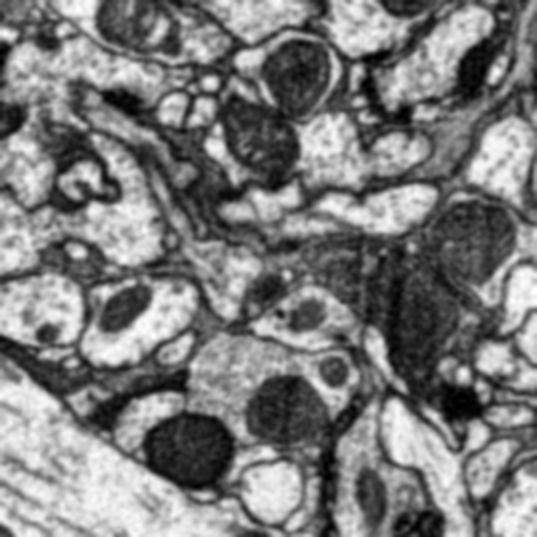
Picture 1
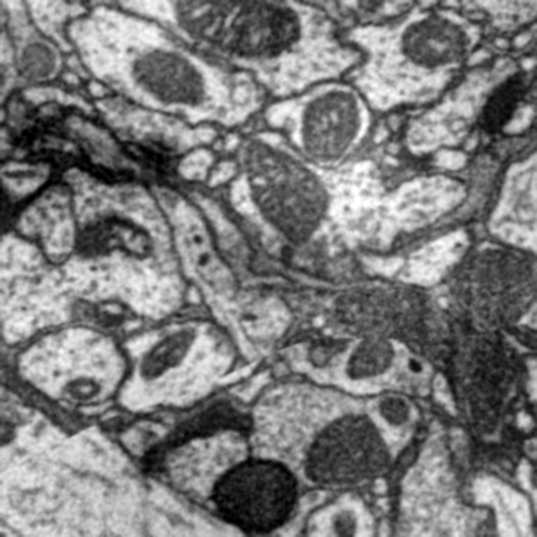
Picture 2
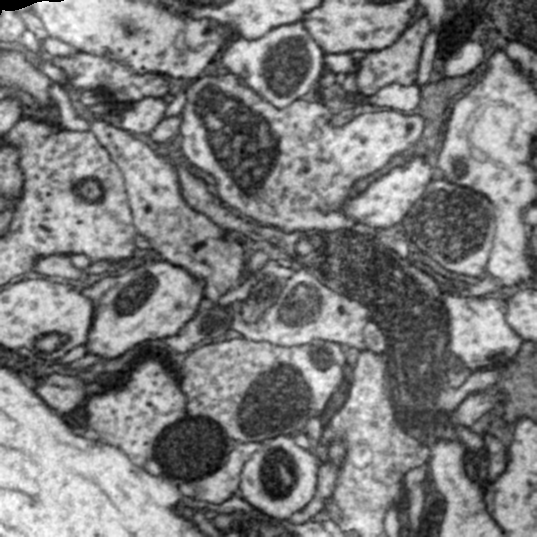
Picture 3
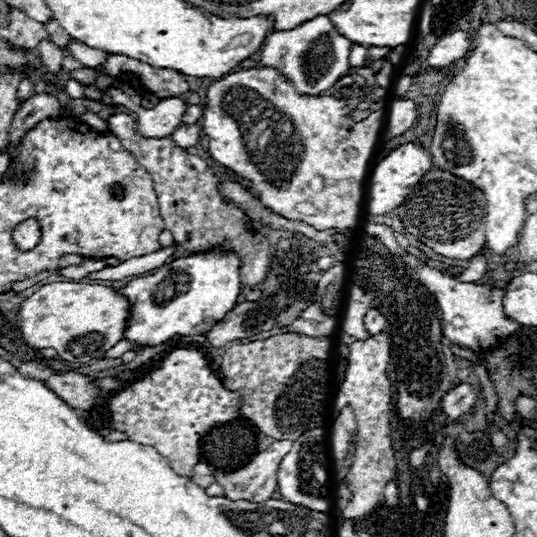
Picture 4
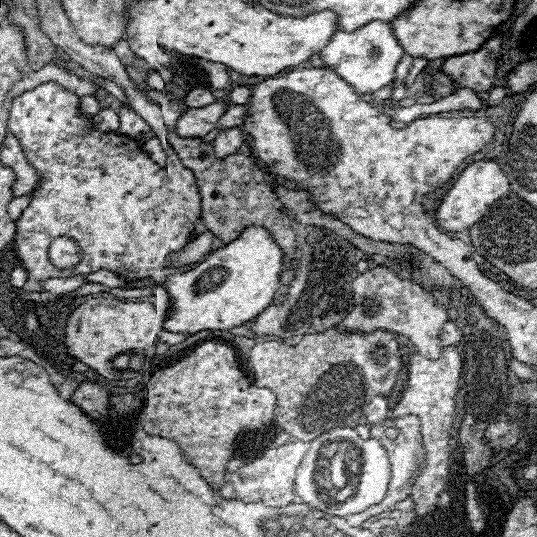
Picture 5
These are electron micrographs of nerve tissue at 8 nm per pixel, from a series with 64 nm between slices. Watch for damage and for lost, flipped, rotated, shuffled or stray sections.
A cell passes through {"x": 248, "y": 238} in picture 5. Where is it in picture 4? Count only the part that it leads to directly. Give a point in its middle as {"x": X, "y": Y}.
{"x": 186, "y": 297}

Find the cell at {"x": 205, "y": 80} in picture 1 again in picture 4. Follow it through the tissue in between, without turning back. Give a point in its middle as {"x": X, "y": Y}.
{"x": 194, "y": 113}

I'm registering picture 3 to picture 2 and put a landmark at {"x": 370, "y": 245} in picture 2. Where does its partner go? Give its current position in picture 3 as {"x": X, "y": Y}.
{"x": 325, "y": 187}

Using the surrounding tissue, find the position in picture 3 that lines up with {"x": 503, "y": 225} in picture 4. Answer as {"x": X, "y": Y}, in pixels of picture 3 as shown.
{"x": 505, "y": 240}

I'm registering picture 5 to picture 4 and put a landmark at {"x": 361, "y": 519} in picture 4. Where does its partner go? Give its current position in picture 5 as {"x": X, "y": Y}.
{"x": 414, "y": 536}

